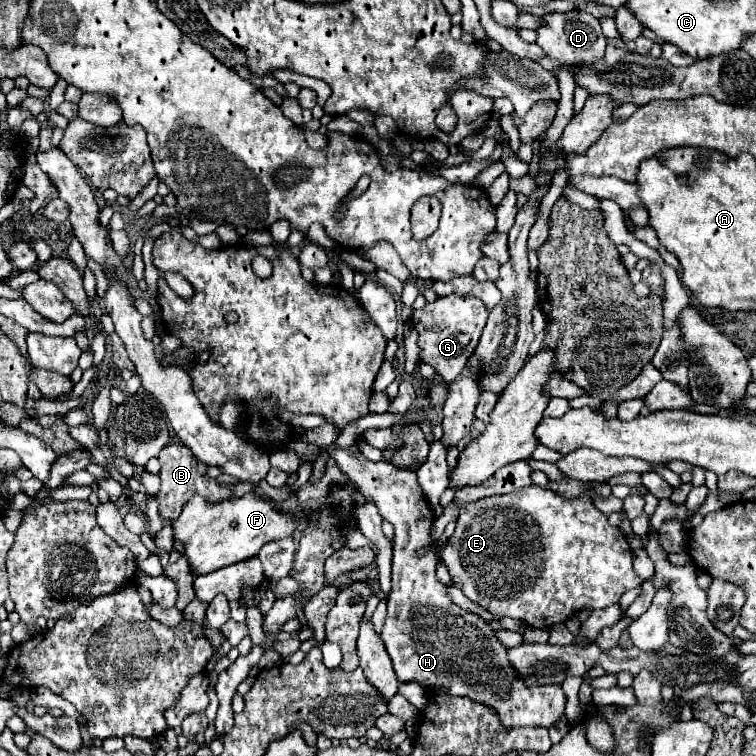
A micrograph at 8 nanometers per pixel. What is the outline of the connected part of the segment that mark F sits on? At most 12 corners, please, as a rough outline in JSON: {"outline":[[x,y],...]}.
{"outline":[[251,491],[195,495],[175,525],[193,575],[291,537],[297,517]]}

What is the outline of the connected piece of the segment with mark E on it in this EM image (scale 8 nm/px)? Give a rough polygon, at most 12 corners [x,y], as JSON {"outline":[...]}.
{"outline":[[589,497],[459,509],[439,555],[495,615],[549,629],[641,585]]}

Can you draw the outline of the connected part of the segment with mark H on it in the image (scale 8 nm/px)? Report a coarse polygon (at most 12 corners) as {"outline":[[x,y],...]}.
{"outline":[[321,445],[395,527],[381,631],[399,683],[551,727],[561,685],[517,679],[437,581],[415,471]]}

